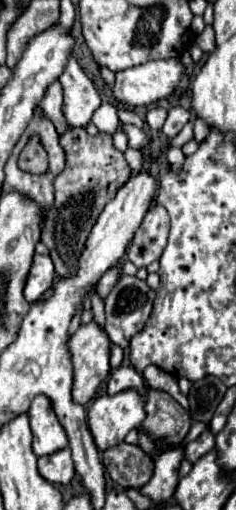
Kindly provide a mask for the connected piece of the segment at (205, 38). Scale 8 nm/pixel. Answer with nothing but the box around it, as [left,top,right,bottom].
[195,25,215,53]

